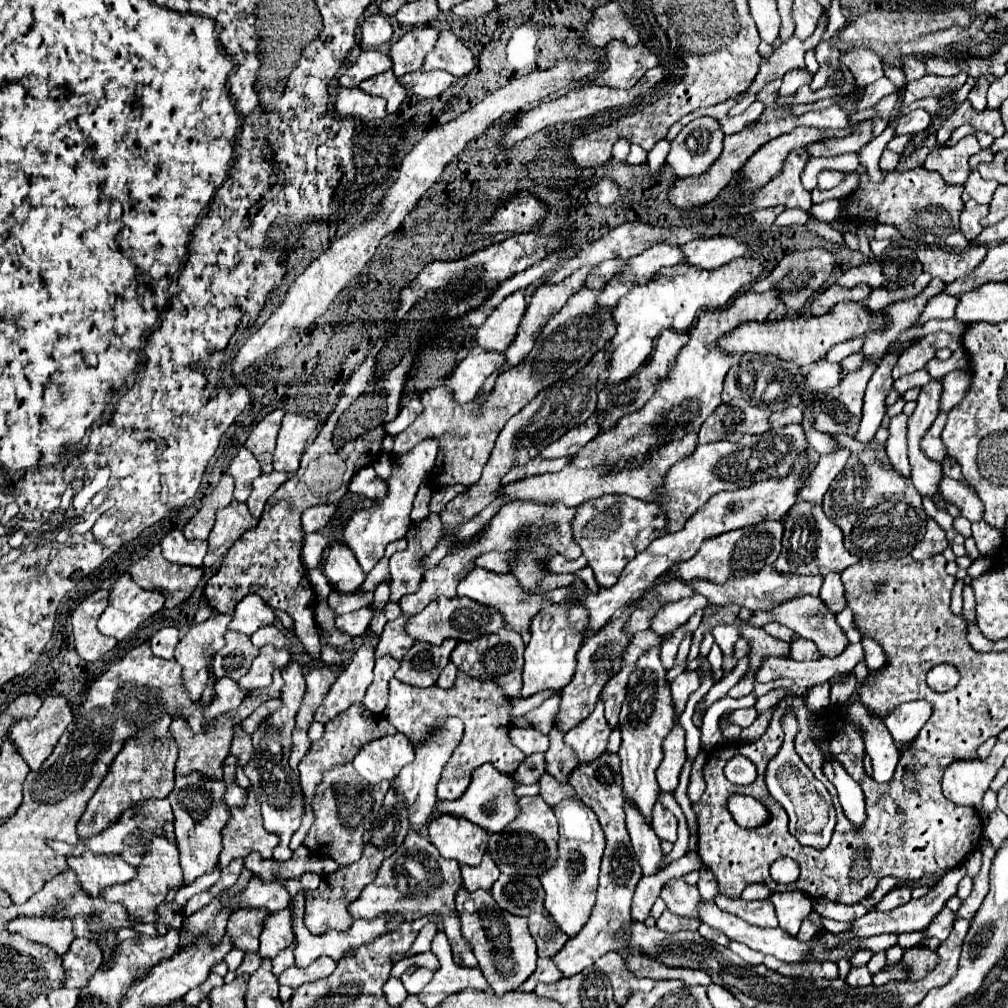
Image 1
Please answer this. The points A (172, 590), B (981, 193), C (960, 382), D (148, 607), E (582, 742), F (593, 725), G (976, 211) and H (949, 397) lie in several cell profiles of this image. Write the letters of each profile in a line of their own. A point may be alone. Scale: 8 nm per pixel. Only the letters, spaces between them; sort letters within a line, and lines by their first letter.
A
B
C H
D
E F
G

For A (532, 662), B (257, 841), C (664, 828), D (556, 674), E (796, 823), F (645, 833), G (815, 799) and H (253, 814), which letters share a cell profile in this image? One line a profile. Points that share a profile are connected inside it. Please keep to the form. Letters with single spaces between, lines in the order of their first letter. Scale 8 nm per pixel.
A D
B H
C
E G
F

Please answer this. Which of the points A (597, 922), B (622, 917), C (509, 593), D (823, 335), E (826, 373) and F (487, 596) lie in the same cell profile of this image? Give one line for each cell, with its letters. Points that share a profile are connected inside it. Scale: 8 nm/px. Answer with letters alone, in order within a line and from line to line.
A B
C F
D
E

